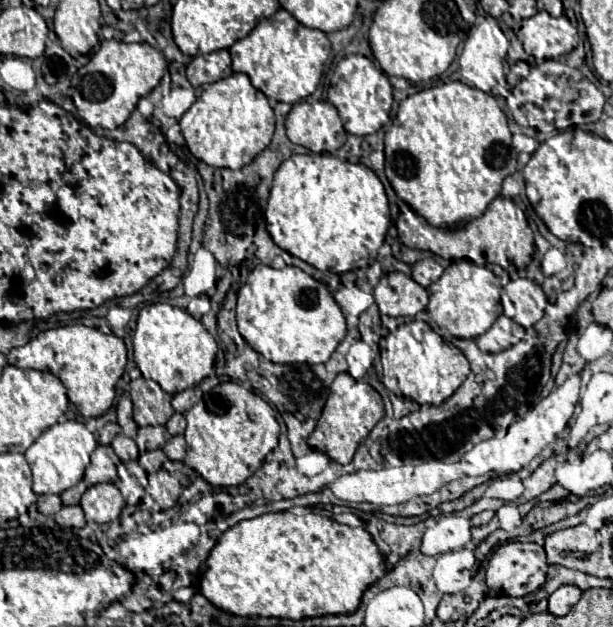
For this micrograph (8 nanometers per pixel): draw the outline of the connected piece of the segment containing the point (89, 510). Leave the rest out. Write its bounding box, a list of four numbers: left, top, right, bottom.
[80,484,124,522]

